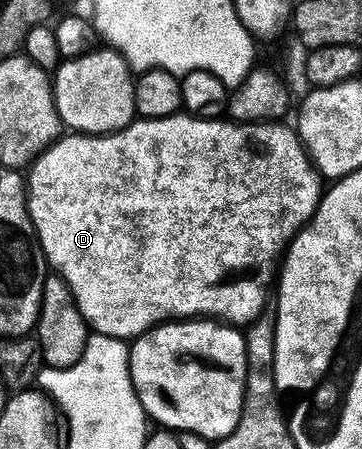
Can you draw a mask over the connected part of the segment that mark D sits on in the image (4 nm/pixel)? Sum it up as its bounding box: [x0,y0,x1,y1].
[26,113,322,341]

